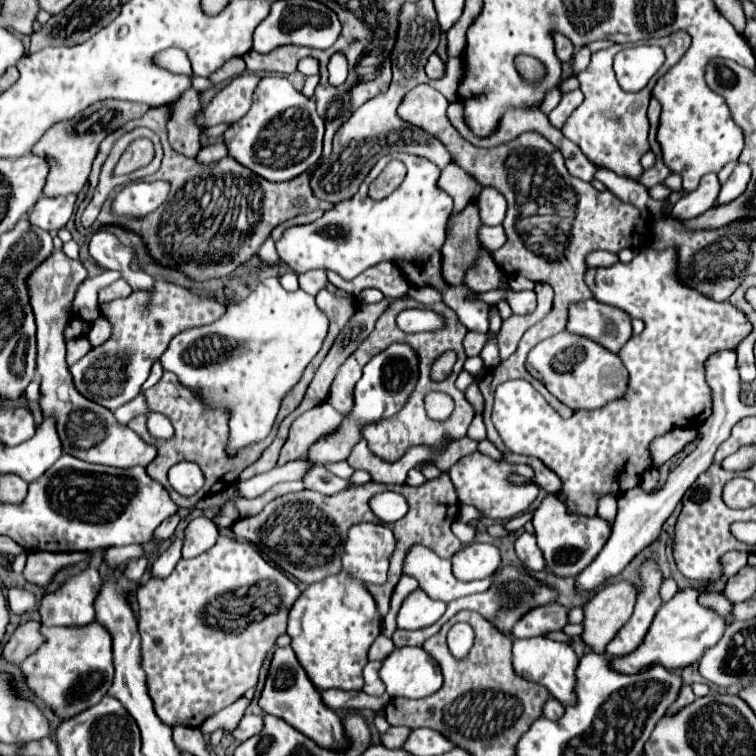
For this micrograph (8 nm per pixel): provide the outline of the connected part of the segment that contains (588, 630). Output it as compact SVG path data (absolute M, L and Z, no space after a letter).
M629 581L605 585L585 603L583 641L595 653L605 653L605 645L621 631L637 601L637 587Z

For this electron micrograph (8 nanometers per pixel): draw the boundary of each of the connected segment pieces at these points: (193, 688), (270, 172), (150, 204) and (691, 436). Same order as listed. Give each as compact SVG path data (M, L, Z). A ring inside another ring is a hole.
M219 537L217 543L193 557L193 559L181 559L175 569L171 571L171 575L167 575L165 579L149 579L145 585L141 585L137 589L137 603L139 603L139 633L141 633L141 667L147 675L147 685L149 685L149 697L153 701L153 707L155 707L155 713L157 717L169 725L169 727L175 727L175 725L187 725L187 727L199 727L207 717L215 715L217 711L221 711L223 707L235 703L239 697L243 697L243 693L251 687L257 685L257 677L259 677L259 667L267 655L267 651L271 647L275 647L275 639L285 633L285 627L287 627L287 613L293 605L293 601L299 597L301 589L279 569L275 569L273 565L269 565L257 551L257 547L253 543L247 543L247 541L233 541L233 539L227 539L227 537ZM207 609L217 609L217 621L215 623L209 623L207 617Z
M279 75L261 79L253 95L253 107L247 111L243 119L233 123L225 131L225 143L229 147L229 155L237 159L241 165L249 167L253 173L265 177L267 181L291 181L309 171L321 157L321 141L323 141L323 119L317 115L313 99L299 93L291 85L291 81Z
M135 181L123 187L121 193L113 199L113 211L119 215L141 217L155 211L169 193L167 181Z
M673 429L661 437L657 437L649 445L649 453L653 459L653 465L661 467L665 461L669 461L673 455L677 455L687 443L697 439L697 431L693 429Z

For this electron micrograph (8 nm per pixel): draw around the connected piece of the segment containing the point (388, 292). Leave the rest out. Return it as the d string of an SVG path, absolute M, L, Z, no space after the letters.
M377 263L375 267L369 267L351 281L341 279L339 275L335 275L335 271L325 271L325 273L335 287L345 289L355 297L365 289L379 289L389 299L397 299L409 291L409 283L401 275L401 269L393 263Z

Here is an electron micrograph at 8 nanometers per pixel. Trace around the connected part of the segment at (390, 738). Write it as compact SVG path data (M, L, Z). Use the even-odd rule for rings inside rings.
M391 727L385 735L381 735L381 743L389 749L399 749L403 747L405 739L409 739L411 729L409 727Z

